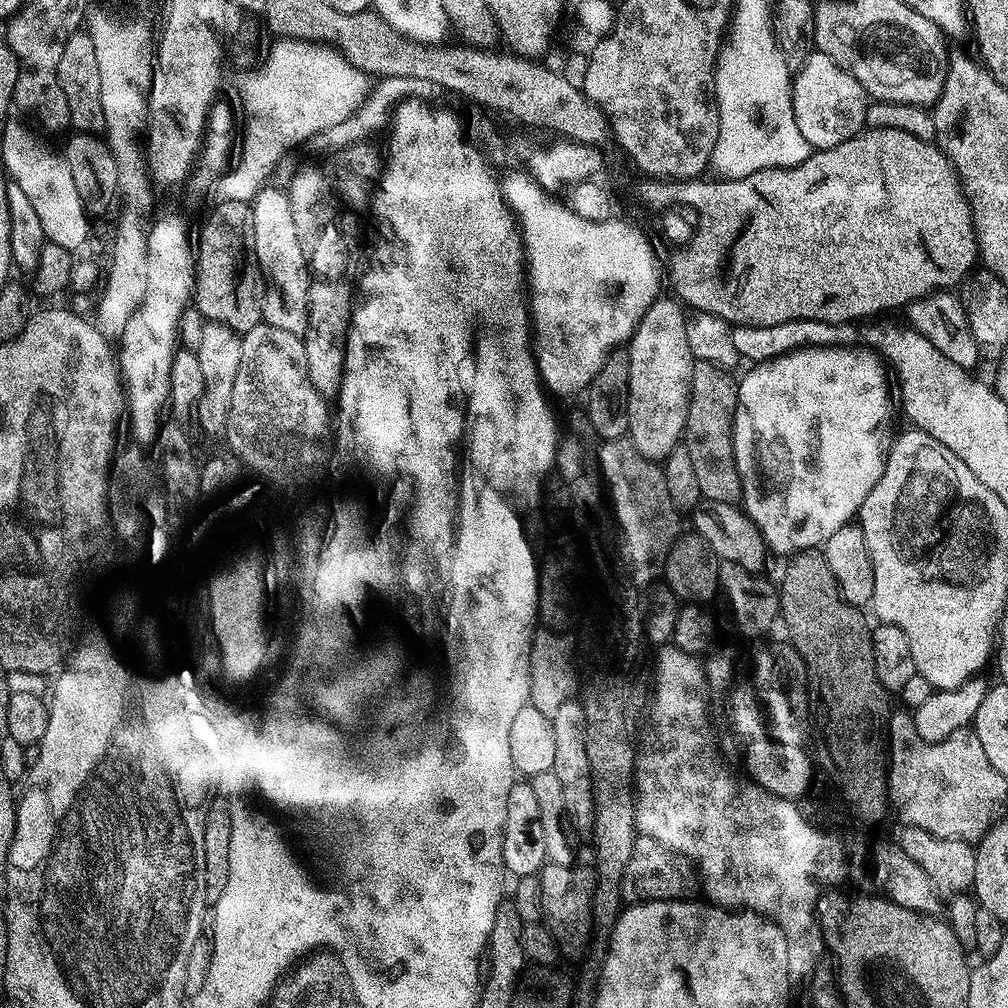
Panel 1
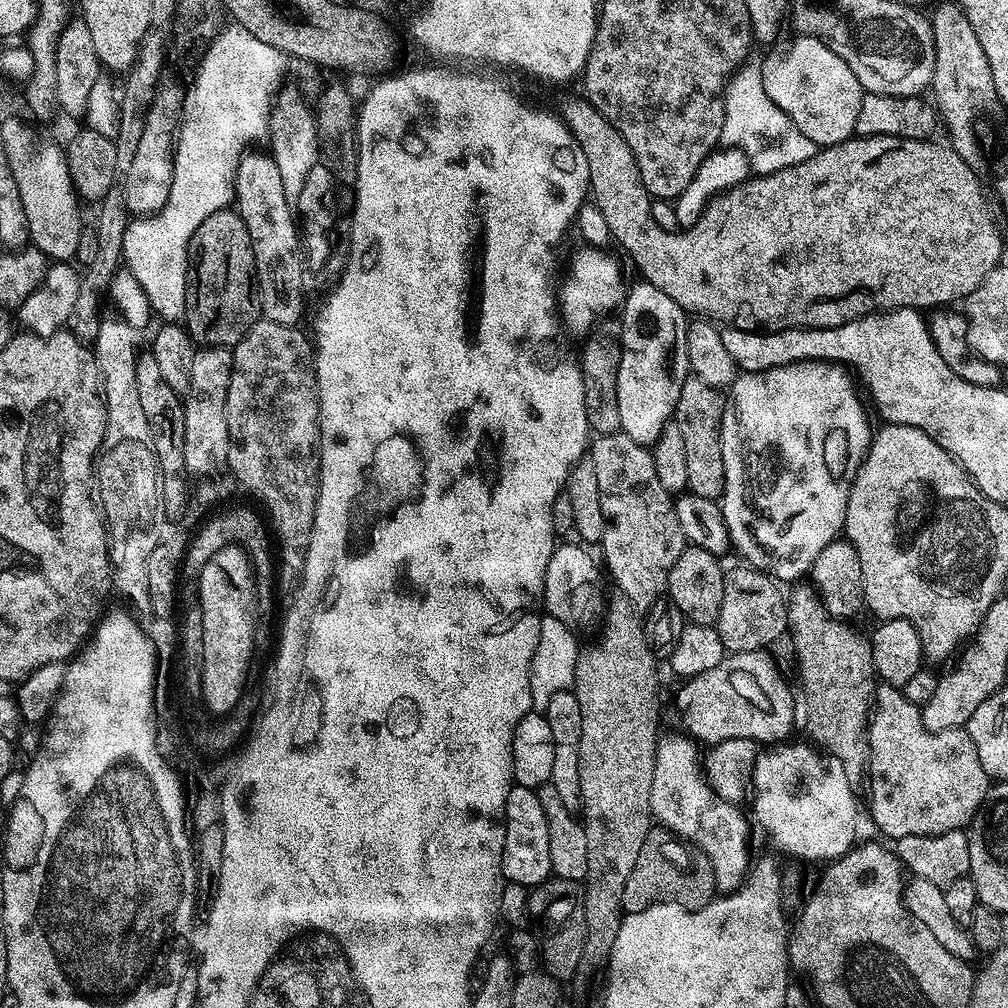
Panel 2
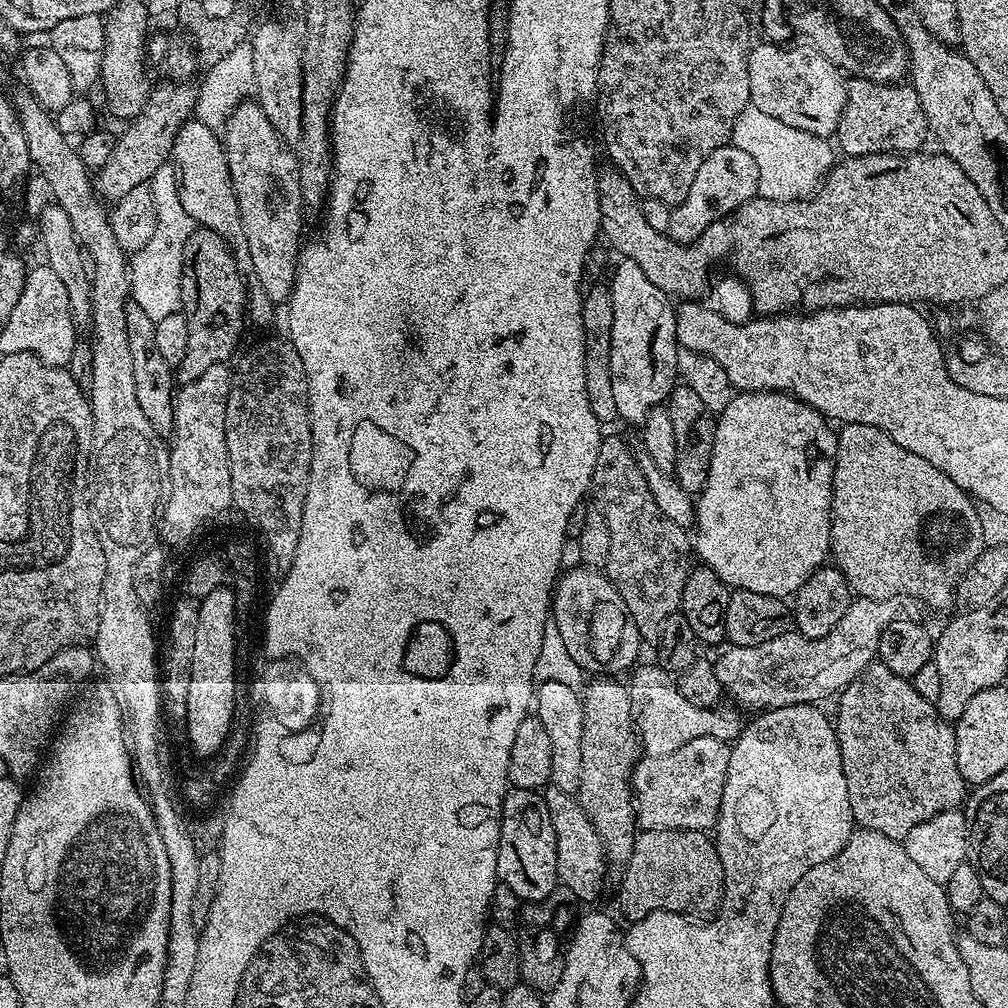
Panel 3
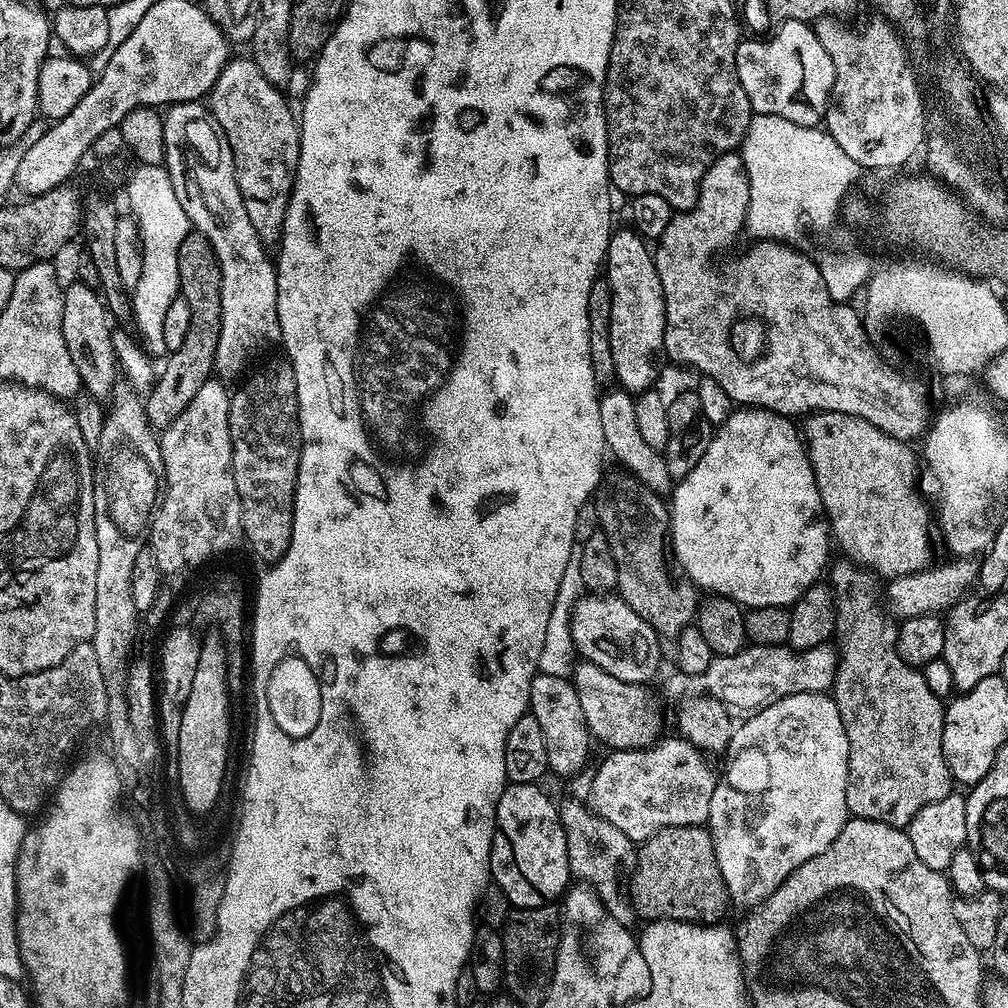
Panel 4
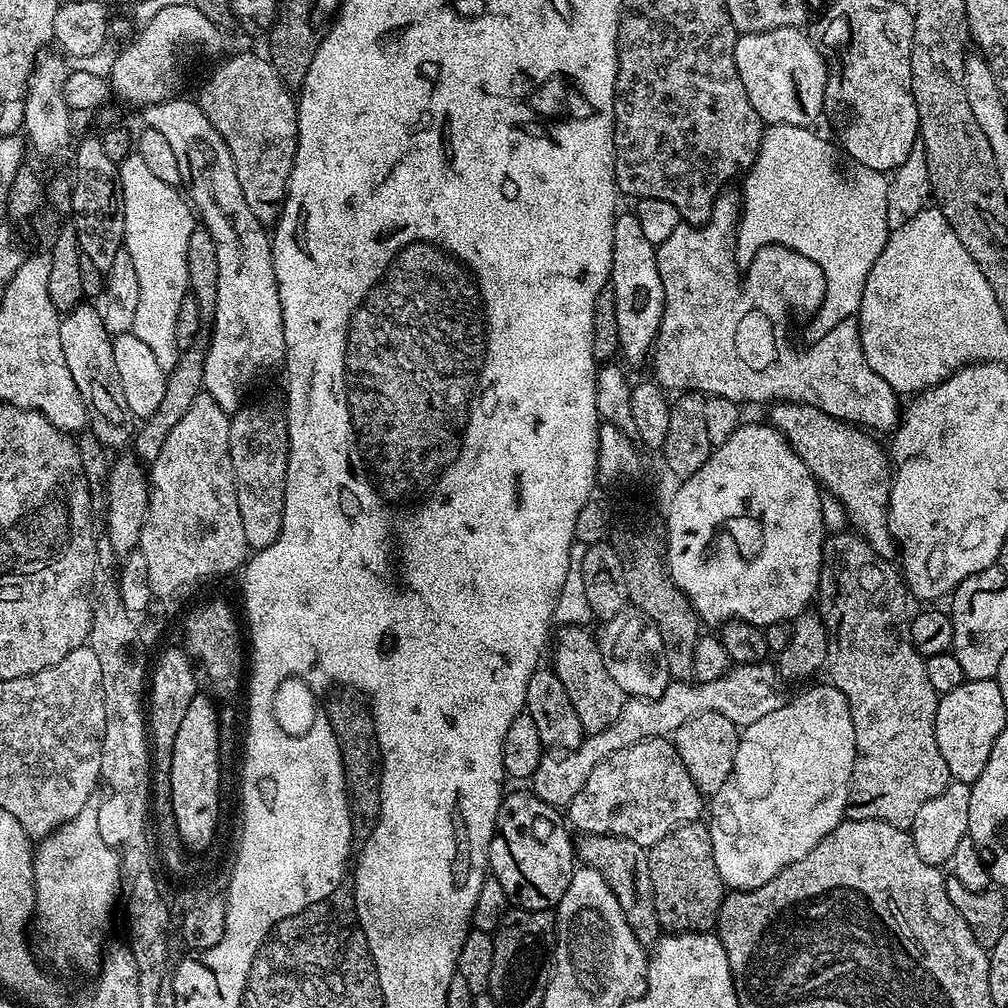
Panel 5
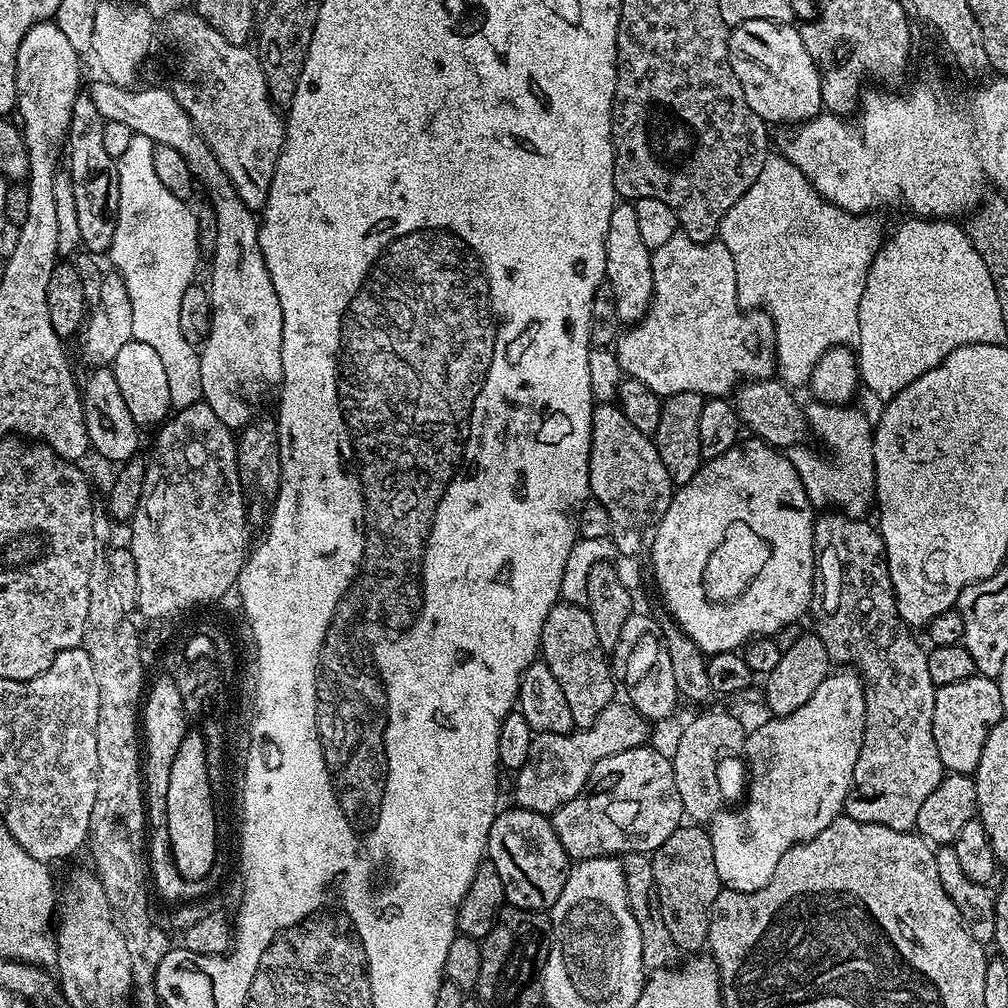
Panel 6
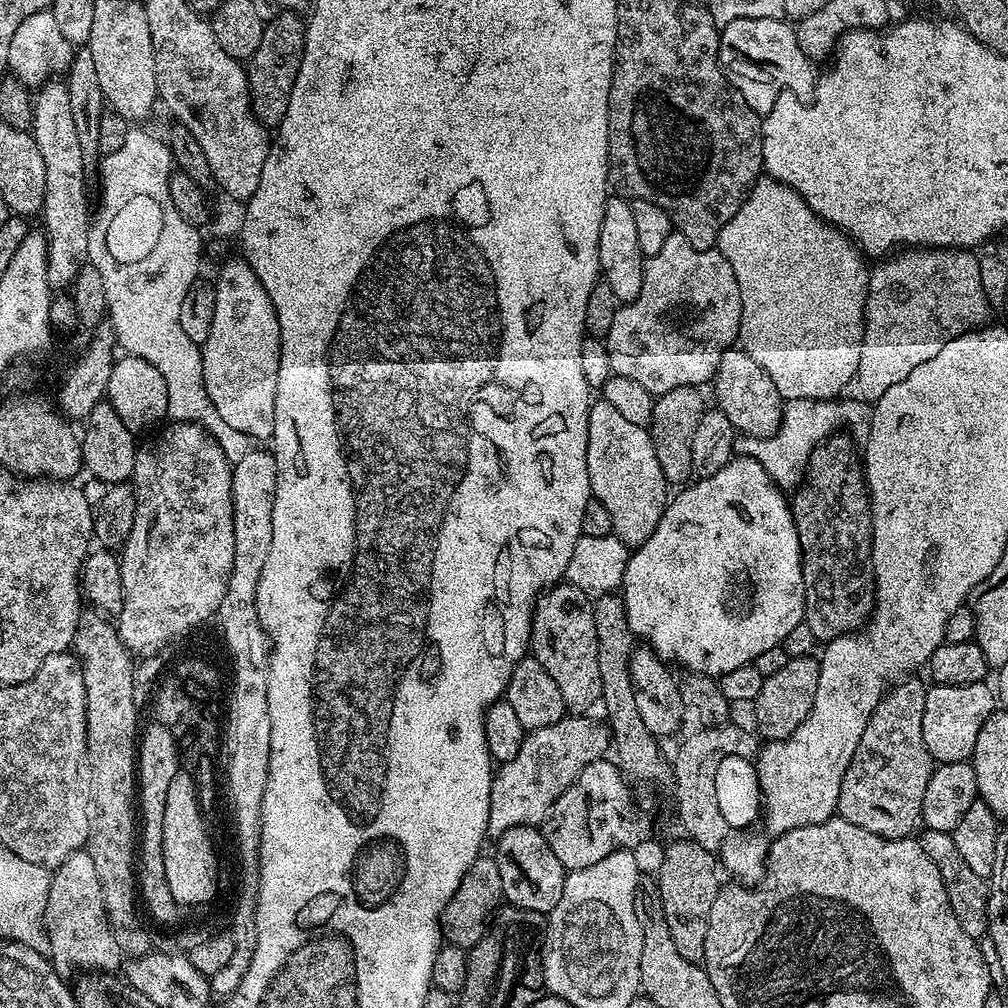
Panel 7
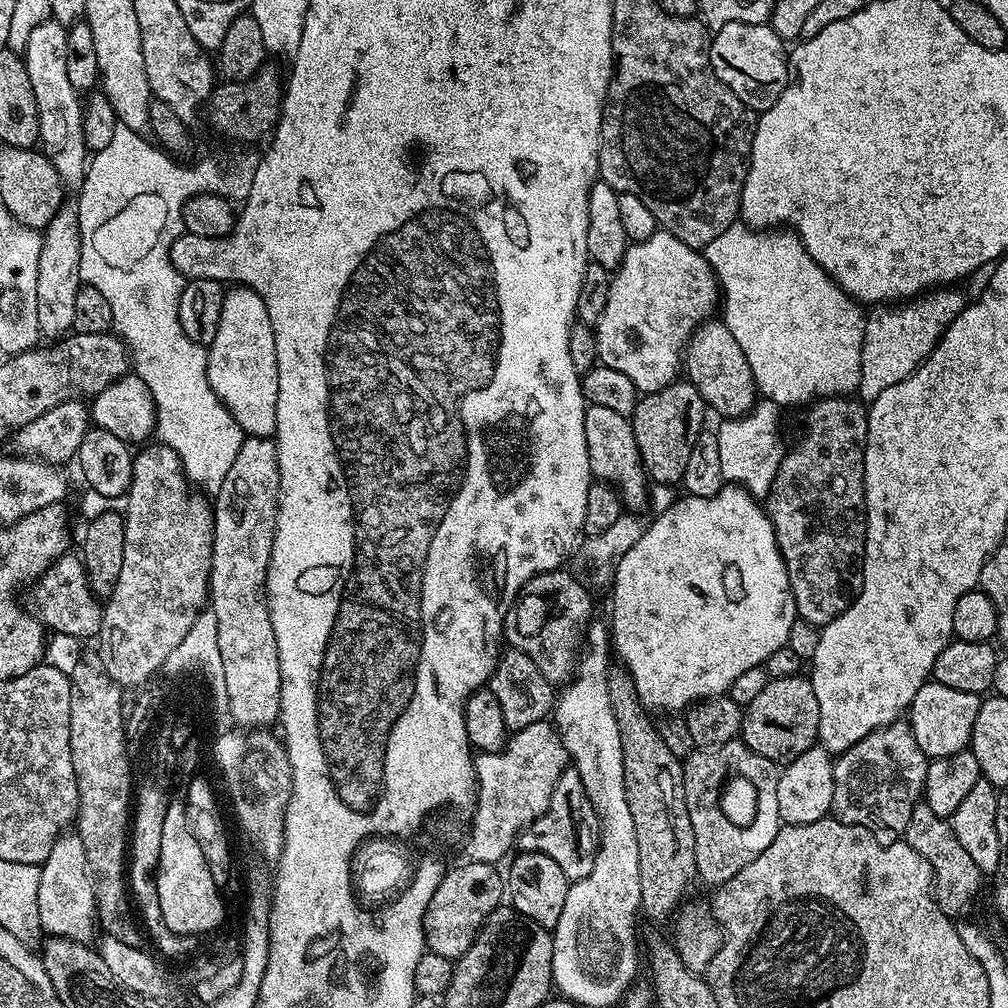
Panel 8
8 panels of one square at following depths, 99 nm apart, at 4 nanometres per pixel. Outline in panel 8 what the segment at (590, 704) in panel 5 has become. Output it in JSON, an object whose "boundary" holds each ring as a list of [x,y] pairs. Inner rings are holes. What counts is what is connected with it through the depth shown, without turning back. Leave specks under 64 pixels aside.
{"boundary":[[[565,570],[535,575],[520,588],[517,600],[504,613],[503,639],[509,647],[526,654],[551,684],[564,684],[572,678],[582,633],[592,618],[592,600],[587,590]]]}

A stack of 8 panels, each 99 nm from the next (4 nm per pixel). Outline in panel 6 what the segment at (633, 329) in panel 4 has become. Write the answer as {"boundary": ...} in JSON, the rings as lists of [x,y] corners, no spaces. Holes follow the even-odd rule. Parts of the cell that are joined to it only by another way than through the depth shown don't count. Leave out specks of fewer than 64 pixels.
{"boundary":[[[617,203],[616,209],[610,214],[610,230],[606,230],[606,283],[612,289],[612,297],[618,306],[618,314],[625,321],[638,322],[648,312],[654,290],[652,253],[653,249],[648,248],[646,242],[642,242],[638,231],[638,217],[634,214],[634,203]]]}

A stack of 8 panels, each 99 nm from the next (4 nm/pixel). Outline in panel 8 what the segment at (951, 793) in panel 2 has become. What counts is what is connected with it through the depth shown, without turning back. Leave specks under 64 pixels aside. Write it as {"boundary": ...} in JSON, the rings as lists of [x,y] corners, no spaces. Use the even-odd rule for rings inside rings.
{"boundary":[[[846,395],[825,396],[808,410],[804,420],[808,433],[785,451],[766,497],[766,511],[788,571],[797,617],[827,626],[851,606],[860,586],[866,538],[864,447],[868,441],[868,408],[859,399]],[[907,719],[866,734],[835,757],[831,815],[847,824],[862,826],[880,844],[897,843],[910,822],[910,814],[914,814],[914,806],[921,803],[929,763],[929,756],[914,742]]]}

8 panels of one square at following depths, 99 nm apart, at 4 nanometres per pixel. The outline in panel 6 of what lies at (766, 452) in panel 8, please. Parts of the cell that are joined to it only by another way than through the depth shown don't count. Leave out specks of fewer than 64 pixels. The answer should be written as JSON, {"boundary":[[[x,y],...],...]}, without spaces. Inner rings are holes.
{"boundary":[[[812,402],[806,408],[806,424],[818,439],[826,442],[836,450],[838,465],[822,461],[805,446],[797,446],[791,449],[790,459],[795,466],[800,480],[806,486],[813,486],[820,480],[820,502],[826,508],[834,505],[843,510],[845,515],[856,519],[863,519],[869,514],[868,510],[875,503],[876,497],[876,471],[873,468],[872,434],[874,431],[871,419],[853,405],[822,404]],[[832,502],[834,504],[829,504]]]}

